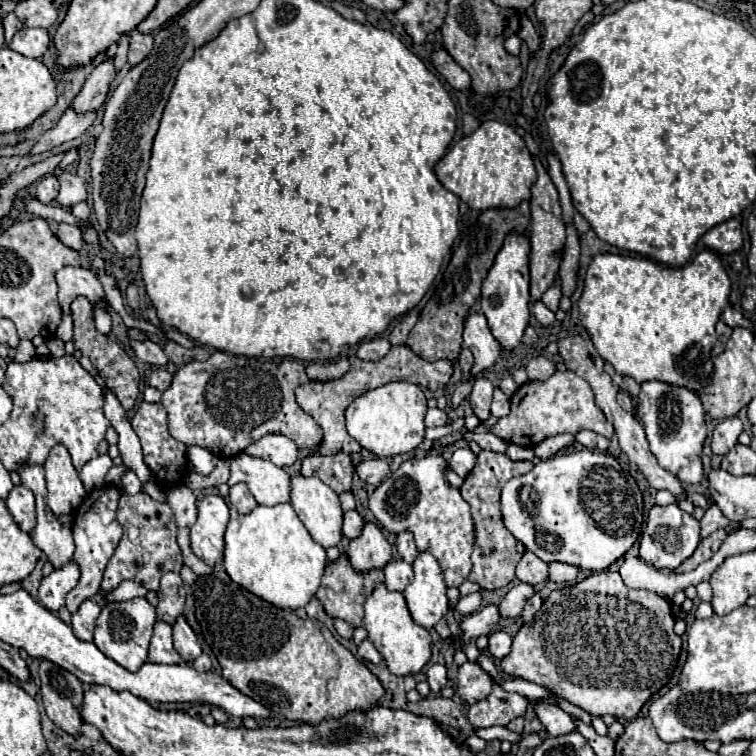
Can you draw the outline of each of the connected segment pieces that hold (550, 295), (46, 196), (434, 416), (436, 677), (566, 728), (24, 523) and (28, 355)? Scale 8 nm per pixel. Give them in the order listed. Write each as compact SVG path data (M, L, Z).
M557 280L541 298L541 302L551 310L551 312L557 312L559 308L559 300L561 300L561 282Z
M55 174L43 176L39 180L39 184L37 184L37 196L35 198L39 202L43 202L43 204L49 204L49 202L53 202L57 198L57 194L59 194L59 182L57 182Z
M429 408L429 412L425 414L425 426L431 428L431 426L445 426L447 424L447 412L445 410L439 410L439 408Z
M433 664L429 670L427 670L427 682L431 686L431 694L437 696L441 692L441 688L445 688L447 684L447 670L443 664Z
M539 702L539 704L535 704L535 712L537 712L537 718L541 720L543 728L551 736L565 736L565 734L571 734L577 730L575 720L567 712L563 712L559 706L549 706L549 704Z
M15 486L7 498L7 508L9 514L13 516L15 524L23 530L23 532L31 532L37 524L35 520L35 498L33 492L25 486Z
M21 340L17 346L17 354L15 354L15 362L29 362L35 358L35 346L27 340Z

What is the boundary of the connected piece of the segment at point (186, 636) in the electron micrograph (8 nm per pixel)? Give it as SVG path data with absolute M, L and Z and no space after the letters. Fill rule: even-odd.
M183 616L173 626L173 646L185 662L193 662L195 658L201 656L201 646L197 644L197 638L195 638L193 630L185 622Z

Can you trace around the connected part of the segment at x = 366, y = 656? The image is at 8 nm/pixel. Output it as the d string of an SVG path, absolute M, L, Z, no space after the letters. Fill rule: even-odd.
M365 638L361 644L359 644L359 656L363 658L363 660L367 660L367 662L371 662L371 664L381 664L381 654L377 652L377 648Z

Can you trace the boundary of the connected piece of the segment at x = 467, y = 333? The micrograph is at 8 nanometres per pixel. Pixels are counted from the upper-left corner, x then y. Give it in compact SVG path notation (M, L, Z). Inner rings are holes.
M471 314L465 320L465 328L463 328L463 344L473 352L473 368L471 368L471 378L485 372L487 368L491 368L503 348L497 342L497 338L491 334L489 326L487 326L487 318L483 314Z

